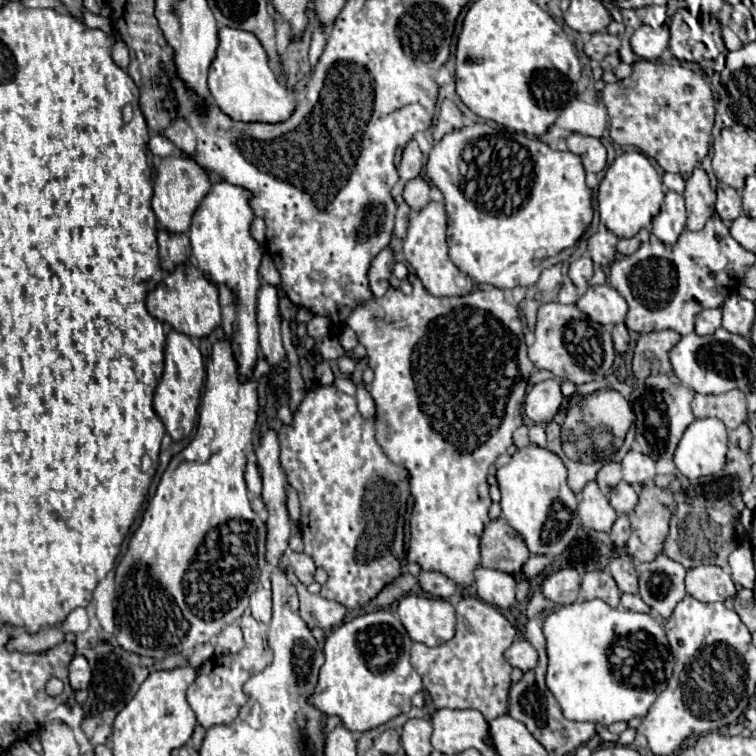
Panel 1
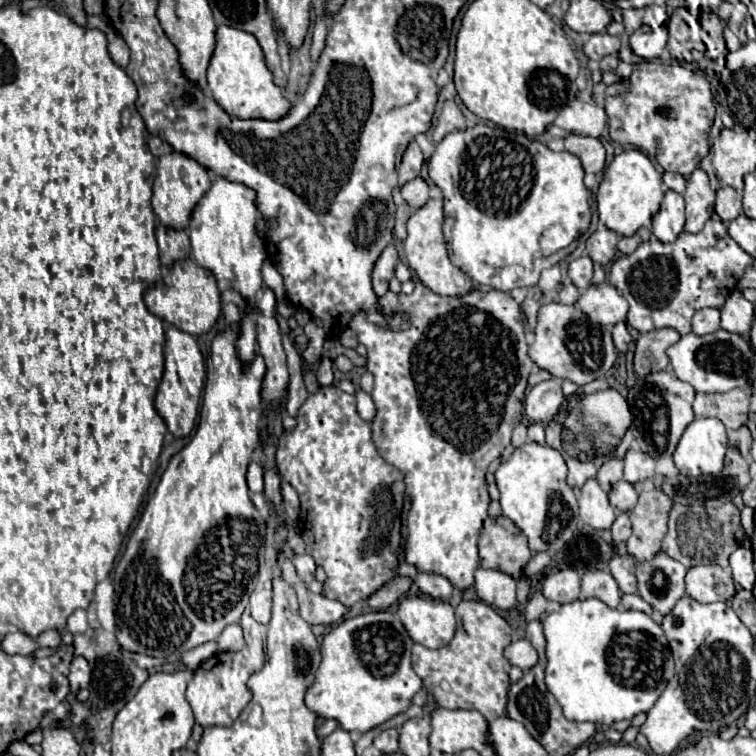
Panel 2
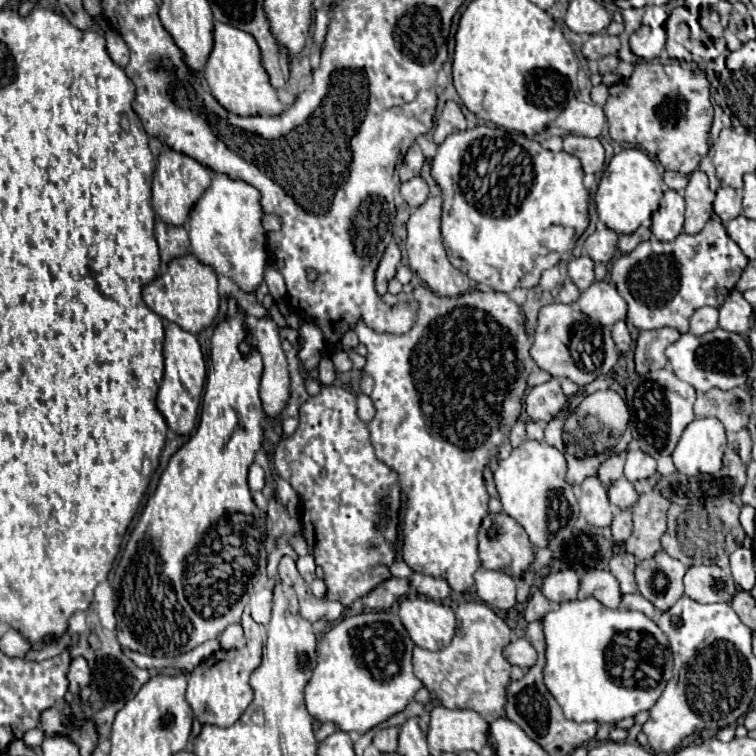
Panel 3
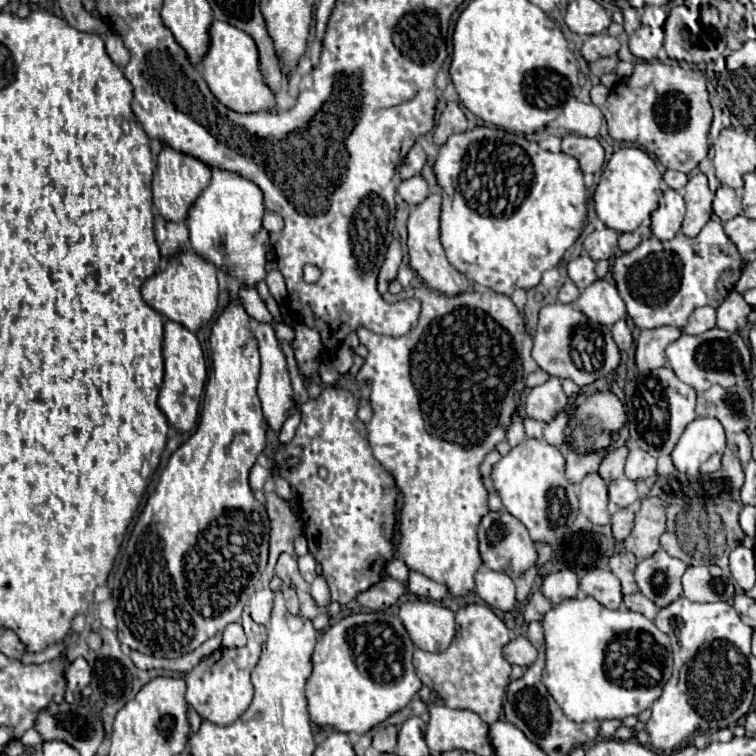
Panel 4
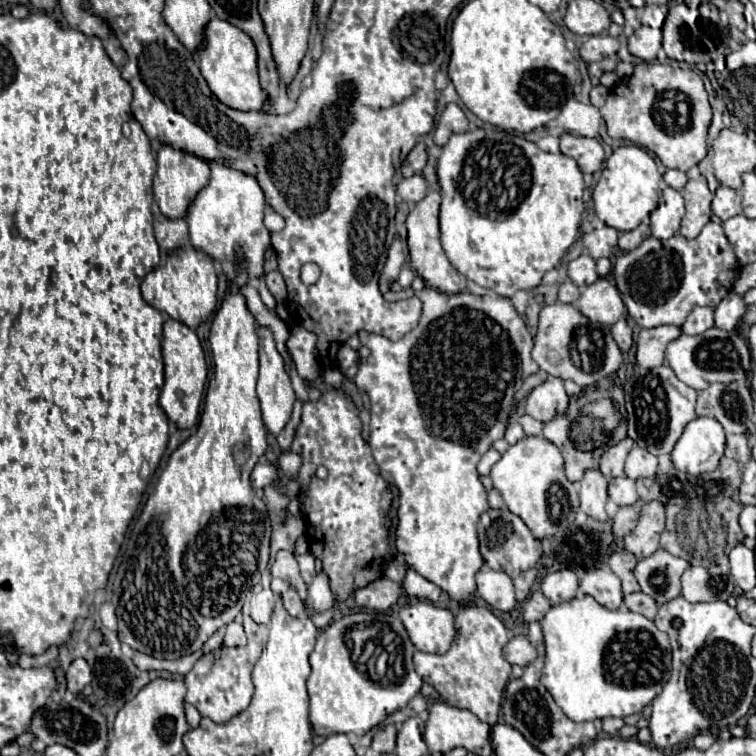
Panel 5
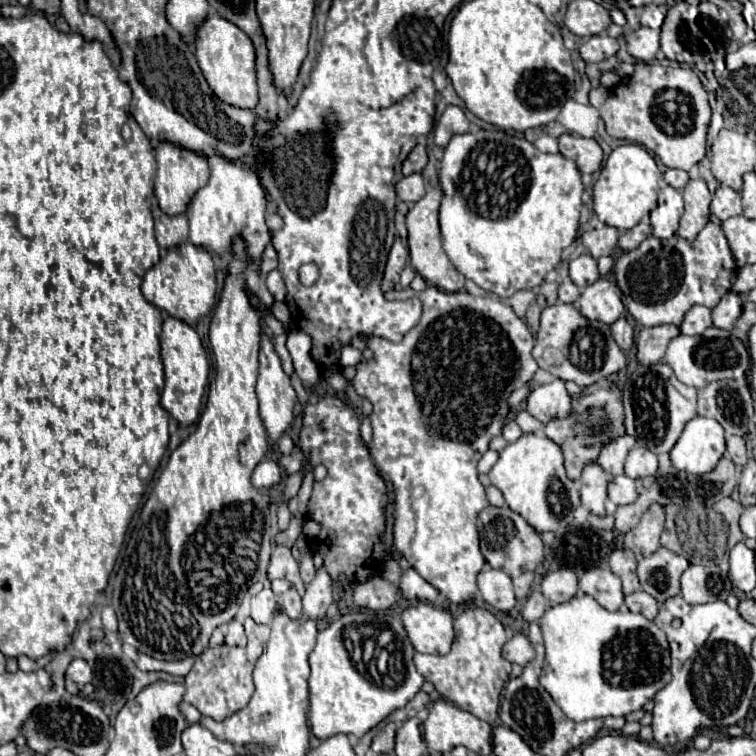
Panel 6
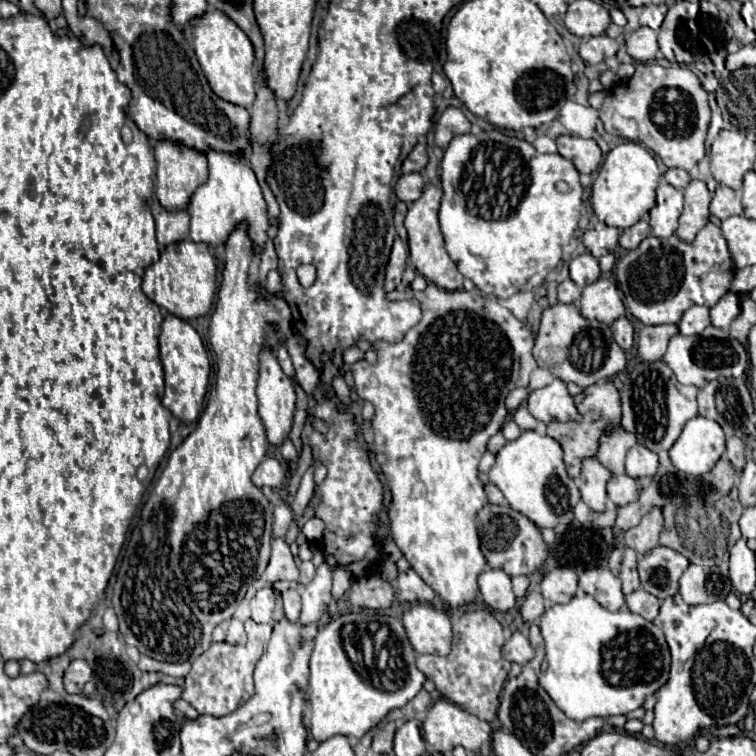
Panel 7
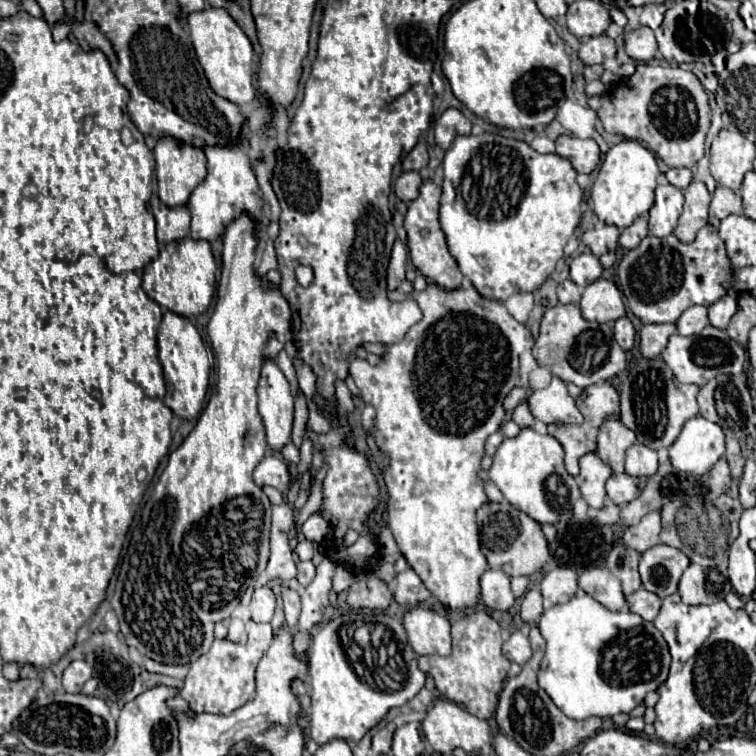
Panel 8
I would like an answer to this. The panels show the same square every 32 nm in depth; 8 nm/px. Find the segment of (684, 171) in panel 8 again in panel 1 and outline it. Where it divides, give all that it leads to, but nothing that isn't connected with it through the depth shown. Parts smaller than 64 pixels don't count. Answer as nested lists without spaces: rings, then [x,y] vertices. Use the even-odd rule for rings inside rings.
[[[666,172],[666,174],[664,174],[664,186],[666,186],[668,190],[674,190],[674,192],[682,194],[682,192],[684,192],[684,178],[682,178],[680,174],[670,174],[670,172]]]

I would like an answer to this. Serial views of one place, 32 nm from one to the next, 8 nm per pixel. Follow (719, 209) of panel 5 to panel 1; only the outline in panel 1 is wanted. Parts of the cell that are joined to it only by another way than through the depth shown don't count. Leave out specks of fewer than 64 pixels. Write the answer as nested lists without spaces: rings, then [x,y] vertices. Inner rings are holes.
[[[722,186],[718,190],[718,200],[716,200],[716,214],[724,220],[724,222],[732,222],[734,218],[738,218],[742,214],[742,198],[740,194],[730,188],[730,186]]]

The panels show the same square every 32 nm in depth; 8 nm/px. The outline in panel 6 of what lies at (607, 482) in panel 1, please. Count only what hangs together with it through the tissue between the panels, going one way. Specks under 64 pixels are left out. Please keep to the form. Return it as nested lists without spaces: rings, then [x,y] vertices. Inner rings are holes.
[[[622,434],[618,438],[612,438],[608,442],[602,444],[600,456],[598,456],[598,464],[610,474],[610,476],[618,476],[624,474],[624,460],[628,450],[632,448],[632,436]]]

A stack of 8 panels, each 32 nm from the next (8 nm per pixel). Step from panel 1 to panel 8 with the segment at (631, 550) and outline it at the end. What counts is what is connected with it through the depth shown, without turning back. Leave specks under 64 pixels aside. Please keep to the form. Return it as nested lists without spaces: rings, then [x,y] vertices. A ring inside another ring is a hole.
[[[650,512],[638,524],[628,526],[624,530],[622,540],[630,548],[636,548],[638,552],[646,552],[648,548],[658,544],[658,534],[660,534],[660,512]]]

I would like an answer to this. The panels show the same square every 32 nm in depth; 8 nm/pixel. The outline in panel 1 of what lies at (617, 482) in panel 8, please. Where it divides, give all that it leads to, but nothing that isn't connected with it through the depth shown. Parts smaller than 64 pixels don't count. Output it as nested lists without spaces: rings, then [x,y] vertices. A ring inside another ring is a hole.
[[[622,480],[620,484],[616,484],[616,488],[612,488],[608,500],[618,514],[630,514],[638,502],[638,494],[628,482]]]

